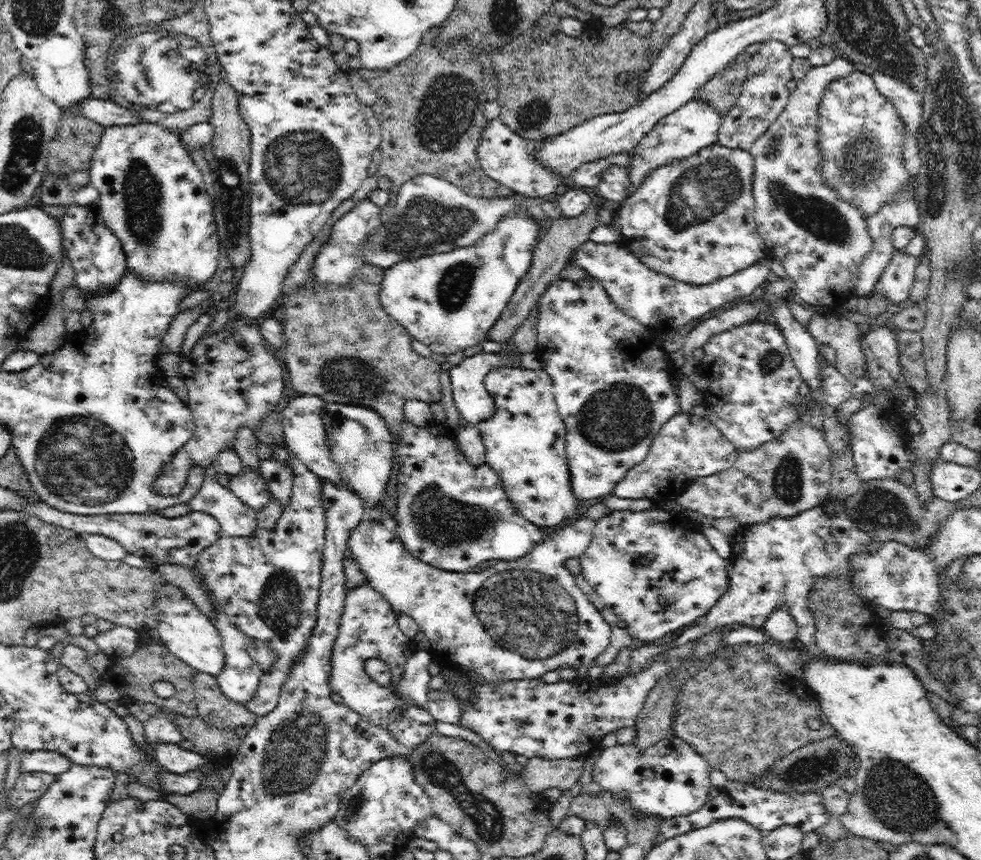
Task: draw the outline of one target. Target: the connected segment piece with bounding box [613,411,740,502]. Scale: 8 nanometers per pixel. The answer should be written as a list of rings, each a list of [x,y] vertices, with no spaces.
[[[678,412],[656,434],[648,456],[630,468],[613,490],[620,498],[672,500],[681,495],[696,478],[732,468],[740,452],[706,417]]]

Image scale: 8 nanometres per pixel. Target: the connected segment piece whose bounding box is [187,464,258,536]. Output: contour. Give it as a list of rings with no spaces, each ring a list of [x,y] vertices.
[[[215,464],[208,465],[204,473],[204,481],[198,494],[187,504],[191,511],[202,511],[211,514],[221,526],[223,536],[250,536],[256,528],[257,511],[246,506],[228,488],[218,483]]]

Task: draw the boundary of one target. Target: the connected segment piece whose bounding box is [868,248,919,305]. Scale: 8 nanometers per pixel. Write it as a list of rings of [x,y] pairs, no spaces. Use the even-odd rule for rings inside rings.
[[[894,248],[890,264],[884,268],[868,296],[886,297],[889,304],[904,302],[909,297],[918,261],[918,257],[910,256],[905,249]]]

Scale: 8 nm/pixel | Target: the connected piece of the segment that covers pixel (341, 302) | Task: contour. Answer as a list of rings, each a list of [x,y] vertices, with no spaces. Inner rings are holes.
[[[368,264],[357,268],[352,275],[352,278],[344,284],[338,285],[322,285],[322,283],[310,283],[305,287],[294,290],[285,300],[286,312],[284,312],[283,330],[287,339],[287,346],[282,348],[279,356],[286,362],[288,372],[290,373],[290,387],[298,391],[300,394],[316,395],[323,398],[325,402],[349,404],[349,405],[364,405],[372,407],[374,411],[378,412],[392,436],[400,436],[397,432],[401,429],[401,422],[404,420],[404,404],[406,400],[415,398],[422,400],[422,402],[440,402],[442,396],[442,386],[440,382],[441,366],[431,359],[431,357],[422,357],[412,349],[413,337],[408,333],[408,330],[401,326],[400,323],[394,321],[385,311],[380,303],[380,284],[382,284],[382,276],[384,276],[384,269],[382,267]]]

